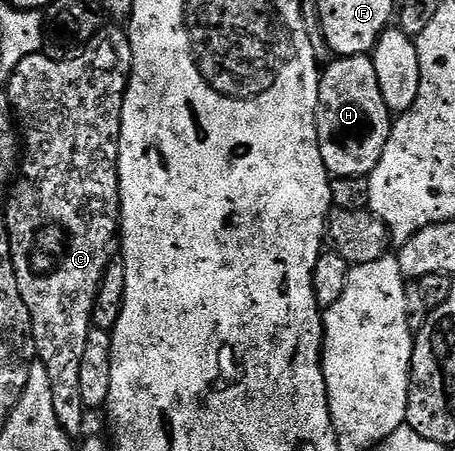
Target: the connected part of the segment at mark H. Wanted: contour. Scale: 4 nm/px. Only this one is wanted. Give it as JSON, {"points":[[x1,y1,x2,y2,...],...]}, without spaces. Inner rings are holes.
{"points":[[368,53,341,55,333,58,327,66,323,68,320,77,316,110,322,161,329,176,335,178,369,176,378,161,382,161,382,149,386,149,386,141,390,141,394,122,386,101,382,101,382,89,378,89,378,73,374,73,374,61]]}

